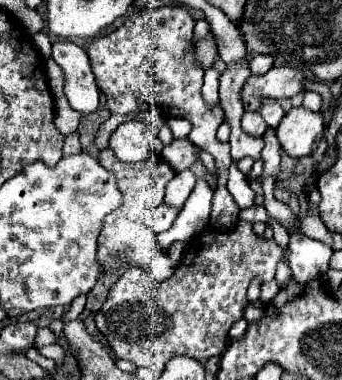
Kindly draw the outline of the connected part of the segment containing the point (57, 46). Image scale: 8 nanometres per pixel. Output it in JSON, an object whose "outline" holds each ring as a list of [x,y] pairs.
{"outline":[[[57,41],[53,43],[51,57],[65,71],[65,95],[69,105],[81,115],[91,115],[91,107],[99,107],[101,91],[91,71],[87,53],[71,41]]]}

